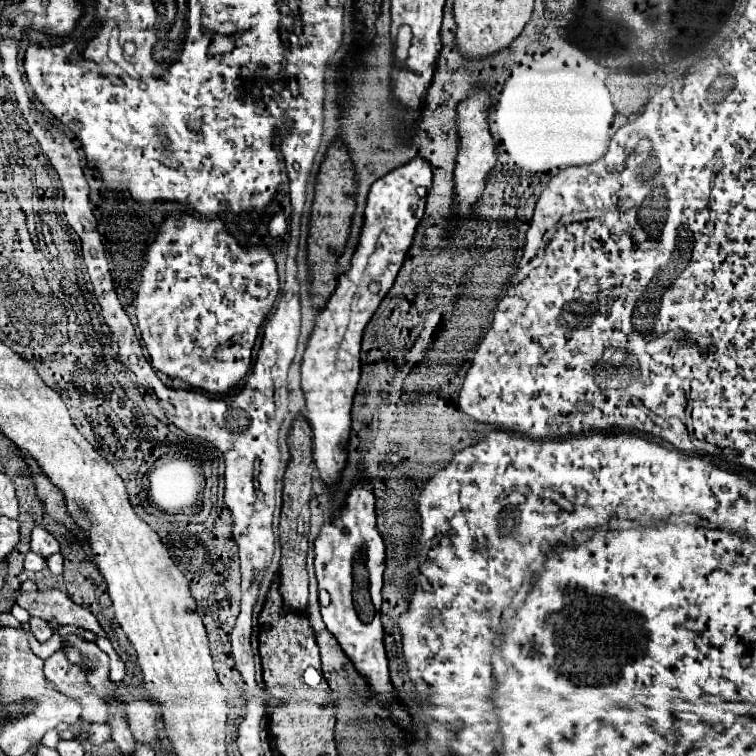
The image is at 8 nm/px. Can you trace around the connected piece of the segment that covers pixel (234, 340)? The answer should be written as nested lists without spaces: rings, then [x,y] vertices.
[[[183,213],[183,215],[171,215],[157,239],[151,243],[149,251],[147,251],[147,265],[145,265],[145,271],[143,271],[143,277],[141,277],[141,285],[139,285],[139,293],[137,293],[137,321],[139,321],[139,331],[141,331],[141,337],[145,341],[145,347],[151,355],[151,363],[157,371],[173,377],[173,379],[181,379],[185,383],[189,383],[191,387],[195,389],[203,389],[211,395],[231,395],[237,385],[243,381],[243,377],[247,375],[247,371],[251,369],[251,351],[253,351],[253,345],[255,345],[255,339],[257,339],[257,333],[259,333],[259,327],[261,323],[265,321],[267,313],[271,311],[275,299],[279,293],[279,277],[277,273],[277,267],[275,267],[275,261],[273,261],[273,255],[267,247],[241,247],[227,231],[225,231],[225,225],[221,219],[195,219],[191,217],[189,213]]]

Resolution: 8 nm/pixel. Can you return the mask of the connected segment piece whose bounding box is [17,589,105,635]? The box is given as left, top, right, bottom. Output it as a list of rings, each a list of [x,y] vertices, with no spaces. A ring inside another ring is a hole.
[[[57,589],[21,593],[17,597],[17,605],[27,609],[33,617],[41,617],[49,623],[57,621],[57,625],[75,625],[81,629],[89,629],[95,635],[105,635],[97,619],[85,607],[75,605],[65,593]]]

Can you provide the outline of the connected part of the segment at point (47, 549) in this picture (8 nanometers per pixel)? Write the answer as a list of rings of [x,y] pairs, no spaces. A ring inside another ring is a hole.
[[[35,527],[31,533],[31,551],[47,559],[49,555],[59,551],[59,541],[51,533],[47,533],[45,529]]]

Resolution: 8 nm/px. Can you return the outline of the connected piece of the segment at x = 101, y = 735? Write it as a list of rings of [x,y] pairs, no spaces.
[[[89,725],[89,737],[87,741],[91,745],[101,745],[103,741],[107,741],[111,737],[111,729],[109,725]]]

